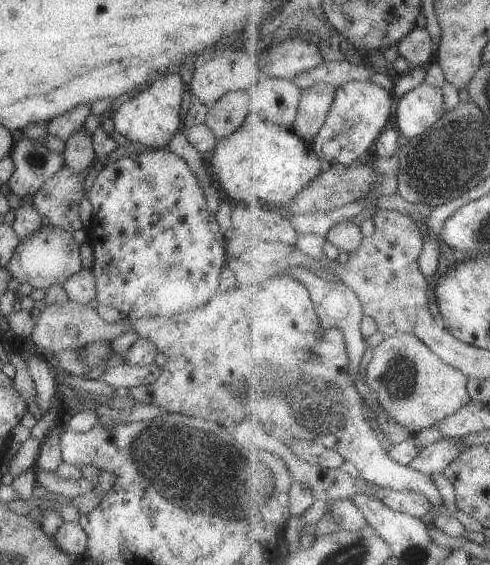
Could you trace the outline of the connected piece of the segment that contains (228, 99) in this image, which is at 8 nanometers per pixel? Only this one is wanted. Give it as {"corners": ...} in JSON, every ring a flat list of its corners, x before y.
{"corners":[[244,90,222,95,208,109,206,124,217,140,229,137,252,115,251,99]]}

